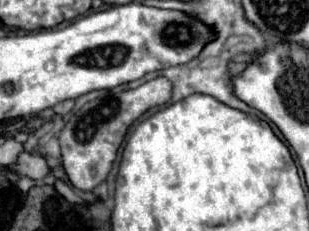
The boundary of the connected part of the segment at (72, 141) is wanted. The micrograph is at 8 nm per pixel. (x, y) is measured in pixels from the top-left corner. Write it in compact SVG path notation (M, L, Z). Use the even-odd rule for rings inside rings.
M159 76L135 90L123 90L119 94L105 92L101 98L91 100L81 110L73 112L59 136L61 160L71 184L79 190L93 190L95 186L99 186L107 178L109 168L117 156L117 150L129 126L149 108L165 104L169 96L171 96L171 82Z

